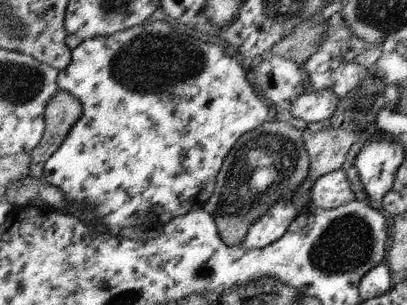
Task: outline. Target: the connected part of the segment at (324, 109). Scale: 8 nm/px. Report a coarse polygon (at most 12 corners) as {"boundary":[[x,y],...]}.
{"boundary":[[321,91],[289,100],[287,116],[316,123],[337,109],[337,99]]}

